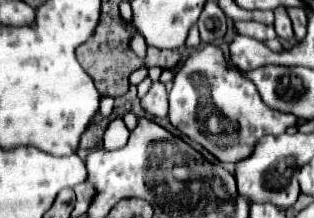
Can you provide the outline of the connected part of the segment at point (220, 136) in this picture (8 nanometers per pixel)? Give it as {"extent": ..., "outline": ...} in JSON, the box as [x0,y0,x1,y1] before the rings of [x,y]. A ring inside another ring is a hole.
{"extent":[169,44,297,164],"outline":[[[205,44],[189,54],[173,78],[173,88],[169,92],[169,122],[181,134],[207,148],[217,160],[235,164],[253,152],[261,136],[279,136],[291,124],[297,124],[297,118],[269,108],[261,100],[257,88],[243,78],[237,68],[231,70],[227,66],[223,50]]]}

